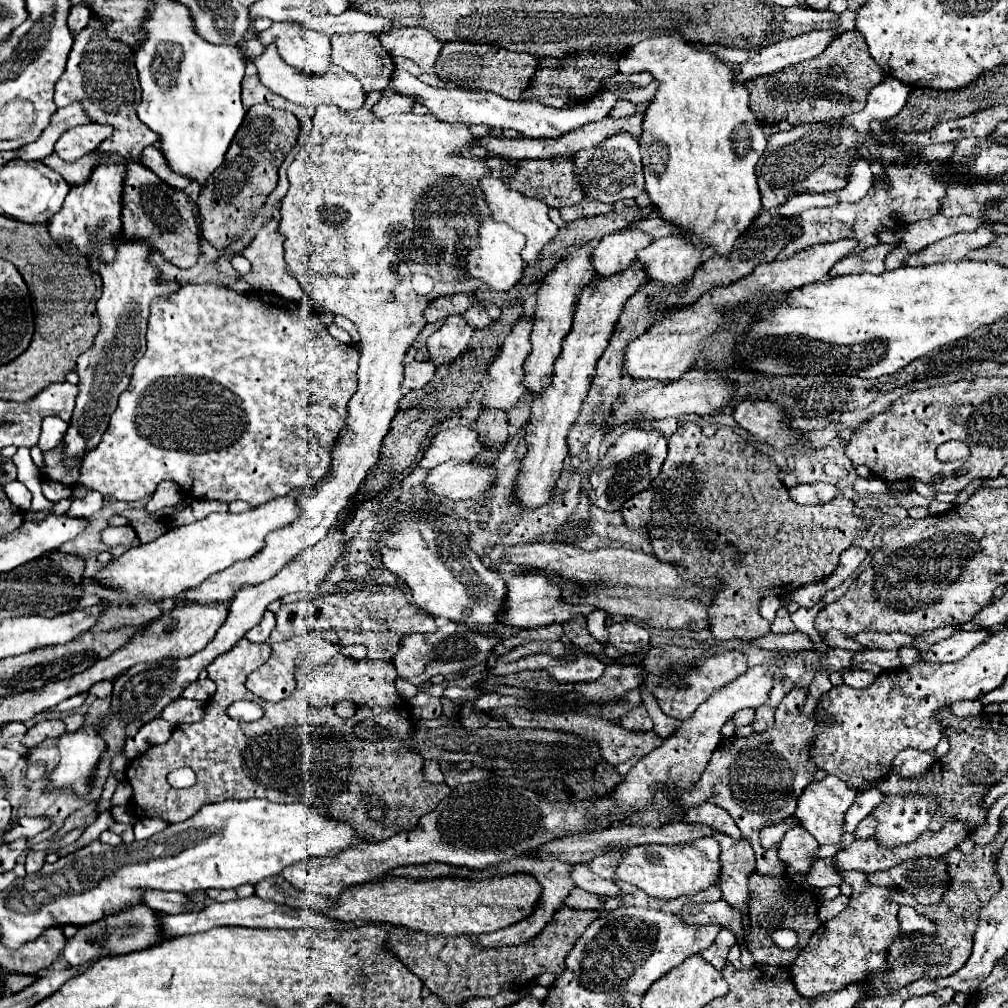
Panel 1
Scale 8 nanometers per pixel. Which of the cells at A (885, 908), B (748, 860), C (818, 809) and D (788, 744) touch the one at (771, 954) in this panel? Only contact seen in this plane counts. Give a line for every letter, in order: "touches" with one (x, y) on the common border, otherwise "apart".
A: touches (804, 946)
B: touches (748, 891)
C: apart
D: touches (768, 874)

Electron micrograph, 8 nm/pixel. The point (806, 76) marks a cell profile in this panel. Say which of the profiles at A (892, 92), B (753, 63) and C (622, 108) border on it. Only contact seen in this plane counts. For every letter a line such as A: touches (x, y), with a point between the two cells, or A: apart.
A: touches (866, 100)
B: touches (792, 64)
C: apart

